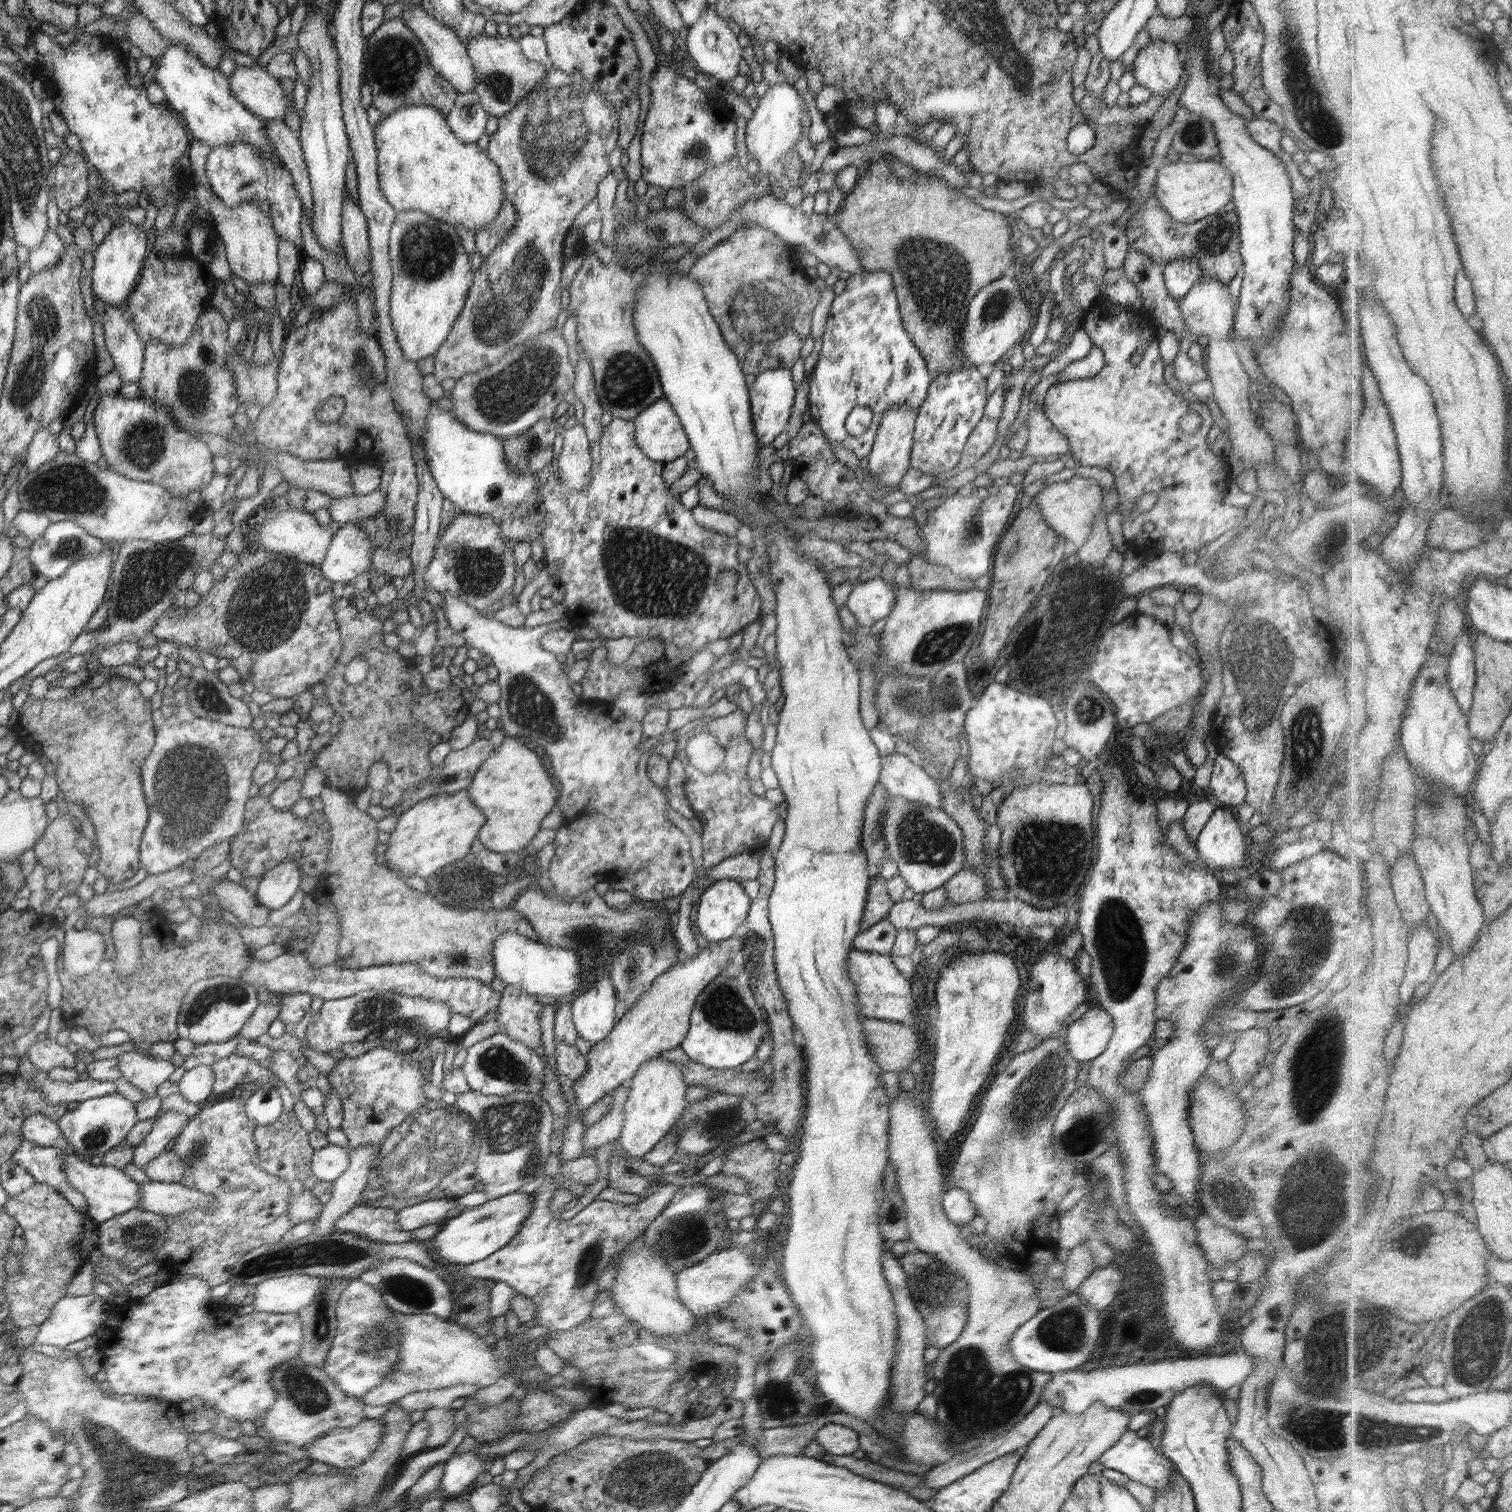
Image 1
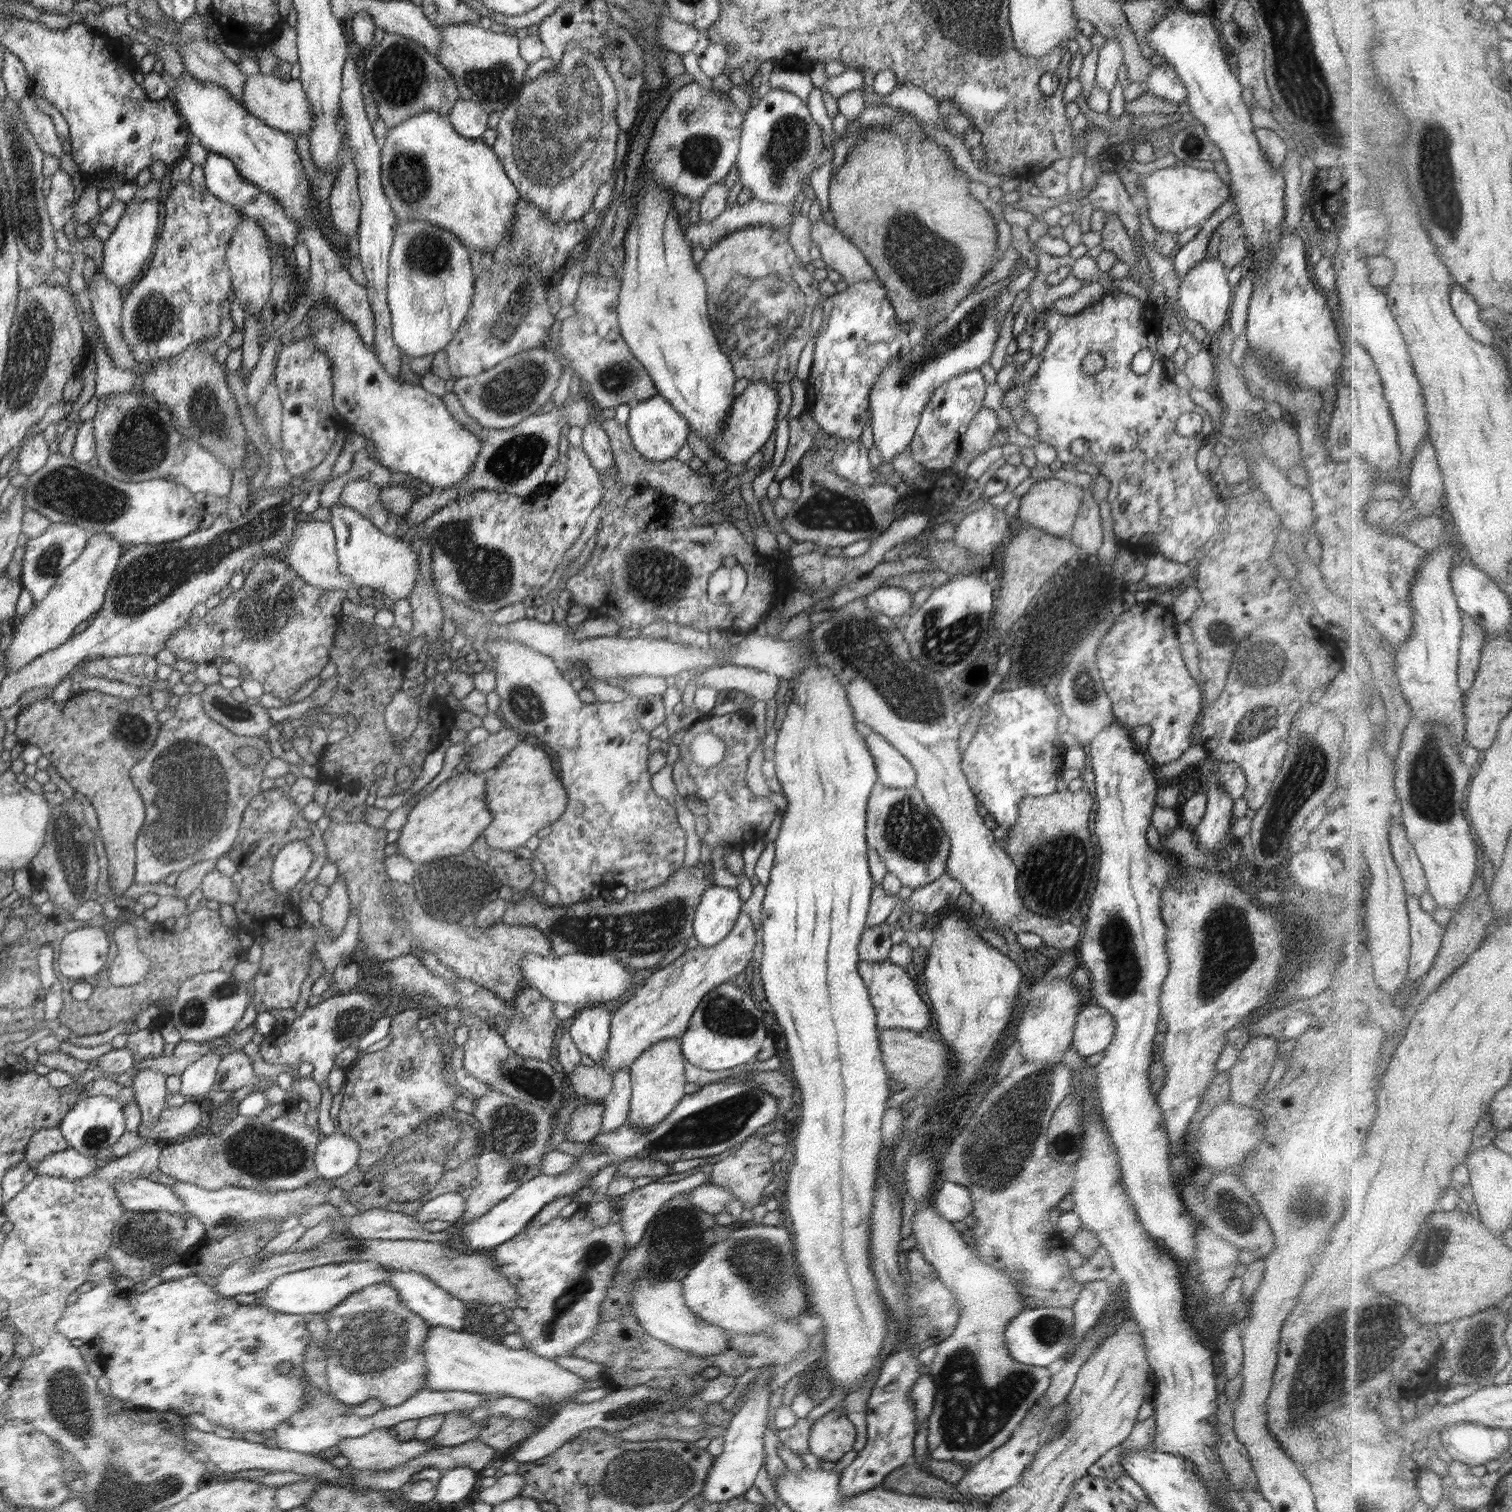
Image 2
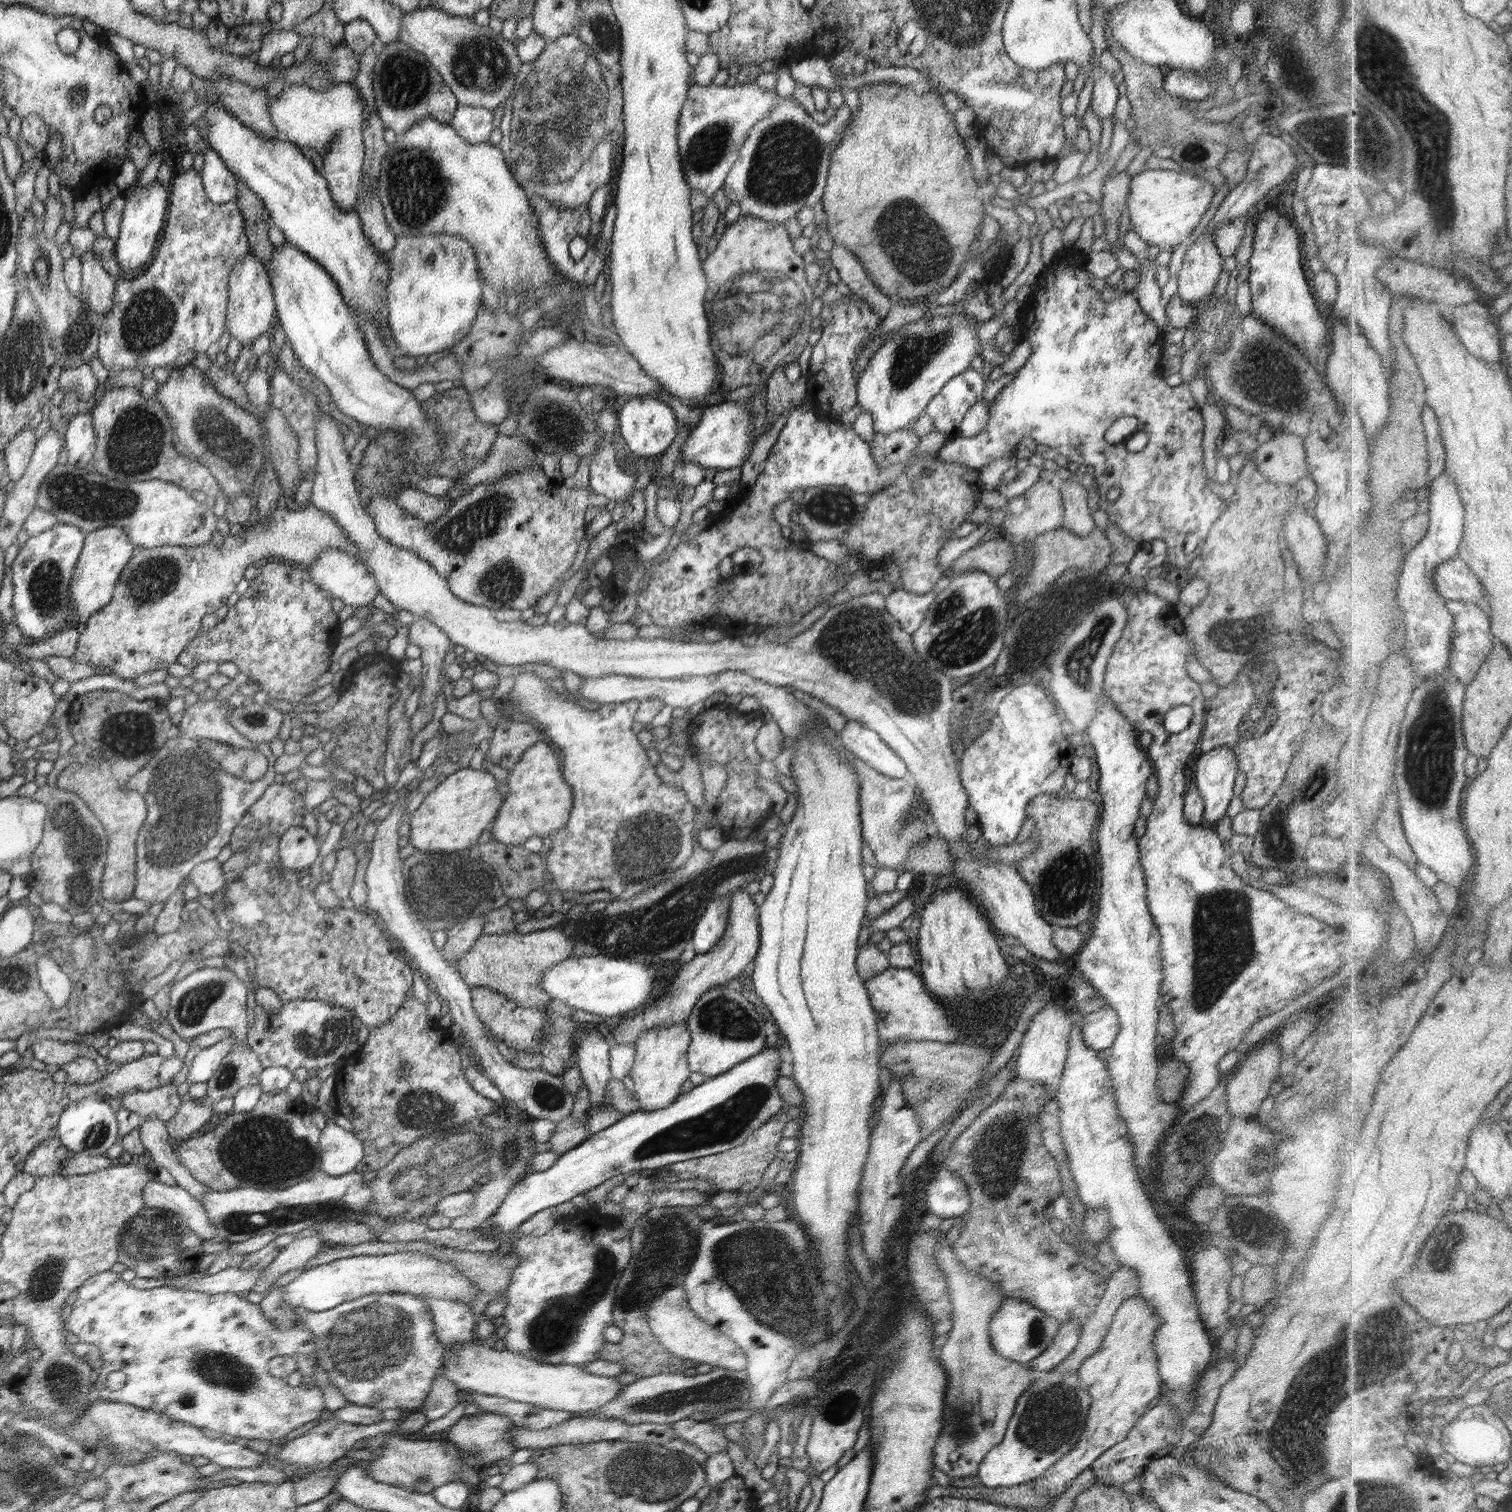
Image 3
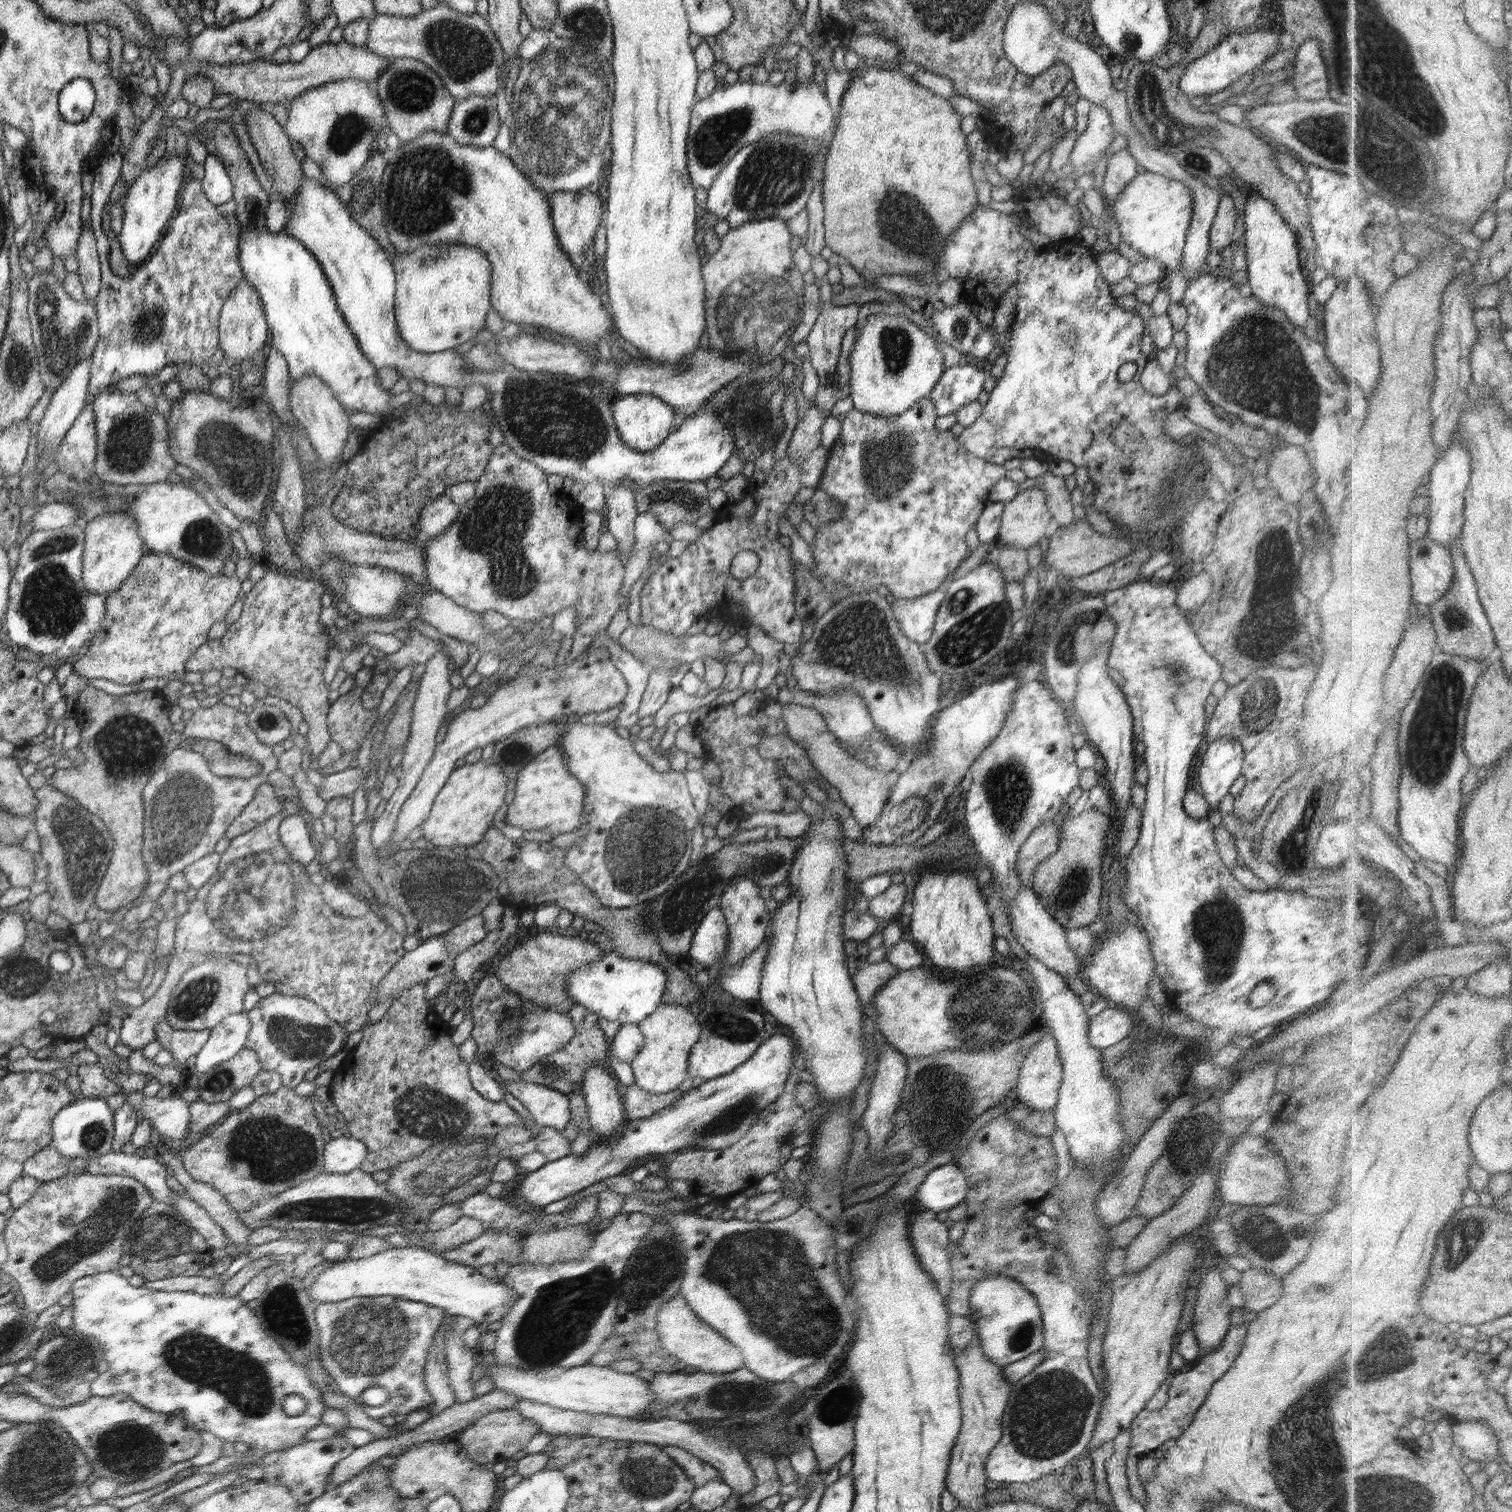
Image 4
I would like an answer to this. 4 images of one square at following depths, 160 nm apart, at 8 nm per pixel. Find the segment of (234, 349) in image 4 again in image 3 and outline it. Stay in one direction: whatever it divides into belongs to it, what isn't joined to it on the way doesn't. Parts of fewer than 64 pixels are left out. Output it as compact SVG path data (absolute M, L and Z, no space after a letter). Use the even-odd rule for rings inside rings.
M249 252L234 266L234 272L230 276L229 300L228 332L230 337L241 345L245 345L252 343L254 338L258 339L263 334L270 332L277 304L266 265L253 252Z

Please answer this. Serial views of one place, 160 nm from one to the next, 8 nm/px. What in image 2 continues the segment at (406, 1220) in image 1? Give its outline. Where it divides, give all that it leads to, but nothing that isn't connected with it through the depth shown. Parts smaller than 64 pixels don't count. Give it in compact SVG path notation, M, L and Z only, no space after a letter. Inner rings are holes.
M461 1192L440 1194L426 1202L414 1218L421 1223L428 1221L446 1221L451 1224L459 1223L466 1210L466 1199Z

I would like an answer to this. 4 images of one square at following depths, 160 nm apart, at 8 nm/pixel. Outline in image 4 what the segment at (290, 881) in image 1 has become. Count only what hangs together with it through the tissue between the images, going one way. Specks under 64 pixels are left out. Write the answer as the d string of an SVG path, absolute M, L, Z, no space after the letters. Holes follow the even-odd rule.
M299 814L284 818L279 828L279 835L282 838L284 847L291 854L291 859L296 862L310 865L312 858L316 856L316 848L312 848L306 820Z

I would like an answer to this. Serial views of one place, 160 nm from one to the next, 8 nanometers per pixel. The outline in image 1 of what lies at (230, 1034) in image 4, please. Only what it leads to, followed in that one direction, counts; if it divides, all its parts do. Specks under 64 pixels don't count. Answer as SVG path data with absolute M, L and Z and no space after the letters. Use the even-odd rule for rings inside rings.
M196 1066L188 1070L178 1082L179 1094L192 1104L211 1102L217 1096L213 1092L214 1072L210 1066Z

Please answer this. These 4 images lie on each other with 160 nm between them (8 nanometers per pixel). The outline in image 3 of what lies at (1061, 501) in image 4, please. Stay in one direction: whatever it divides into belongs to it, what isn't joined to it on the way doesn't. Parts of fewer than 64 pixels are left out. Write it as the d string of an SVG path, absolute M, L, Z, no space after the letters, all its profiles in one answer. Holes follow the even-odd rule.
M1074 479L1063 481L1060 486L1064 509L1062 527L1085 537L1096 527L1088 507L1088 489Z

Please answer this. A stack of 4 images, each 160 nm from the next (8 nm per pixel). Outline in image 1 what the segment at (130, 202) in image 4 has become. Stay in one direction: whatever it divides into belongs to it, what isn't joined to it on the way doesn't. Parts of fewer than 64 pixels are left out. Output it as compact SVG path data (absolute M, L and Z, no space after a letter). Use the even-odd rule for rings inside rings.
M124 220L119 225L113 225L113 229L106 235L106 238L97 245L93 252L94 264L91 275L91 286L96 296L106 306L120 307L120 304L128 298L135 290L136 282L139 282L140 272L143 272L142 262L147 258L148 240L146 230L138 228L129 220Z

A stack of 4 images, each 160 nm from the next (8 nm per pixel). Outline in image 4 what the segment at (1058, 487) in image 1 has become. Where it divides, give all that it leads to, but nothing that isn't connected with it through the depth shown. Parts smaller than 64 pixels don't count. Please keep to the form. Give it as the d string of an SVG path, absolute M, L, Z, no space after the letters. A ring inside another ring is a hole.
M1037 486L1024 489L1005 503L996 542L1026 550L1039 544L1051 520L1045 491Z

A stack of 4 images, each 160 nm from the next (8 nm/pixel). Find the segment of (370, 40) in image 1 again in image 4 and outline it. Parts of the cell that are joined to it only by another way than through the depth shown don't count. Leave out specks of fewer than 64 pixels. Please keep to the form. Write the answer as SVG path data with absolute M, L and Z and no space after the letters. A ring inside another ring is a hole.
M414 58L389 59L387 69L373 83L382 99L384 112L388 117L388 126L402 143L412 142L420 133L430 130L447 132L451 115L458 100L451 93L427 63Z

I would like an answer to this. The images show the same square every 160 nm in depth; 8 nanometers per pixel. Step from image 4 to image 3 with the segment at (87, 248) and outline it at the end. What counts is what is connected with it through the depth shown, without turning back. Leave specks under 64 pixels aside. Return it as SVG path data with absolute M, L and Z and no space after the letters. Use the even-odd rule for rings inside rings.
M90 249L79 256L81 260L81 294L86 304L101 317L110 314L118 277L104 270L97 254Z

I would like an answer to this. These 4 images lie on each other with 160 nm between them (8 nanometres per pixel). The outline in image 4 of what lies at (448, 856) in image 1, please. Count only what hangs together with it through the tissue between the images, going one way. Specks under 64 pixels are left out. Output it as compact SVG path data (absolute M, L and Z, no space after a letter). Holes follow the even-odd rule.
M480 760L476 763L466 763L458 767L448 777L445 785L432 806L430 817L425 821L420 830L423 838L430 842L431 847L442 847L444 849L454 849L458 846L474 846L482 841L486 832L493 827L493 820L500 806L504 804L506 792L508 792L508 774L503 771L496 763Z

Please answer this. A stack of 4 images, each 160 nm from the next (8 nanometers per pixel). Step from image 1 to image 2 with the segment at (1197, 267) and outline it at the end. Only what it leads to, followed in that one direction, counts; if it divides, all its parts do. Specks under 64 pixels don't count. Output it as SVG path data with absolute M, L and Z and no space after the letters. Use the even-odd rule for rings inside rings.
M1230 194L1230 198L1226 199L1214 214L1201 223L1201 228L1194 238L1180 247L1180 250L1173 256L1173 265L1180 280L1190 269L1193 269L1204 257L1208 256L1207 246L1215 230L1236 213L1235 202Z

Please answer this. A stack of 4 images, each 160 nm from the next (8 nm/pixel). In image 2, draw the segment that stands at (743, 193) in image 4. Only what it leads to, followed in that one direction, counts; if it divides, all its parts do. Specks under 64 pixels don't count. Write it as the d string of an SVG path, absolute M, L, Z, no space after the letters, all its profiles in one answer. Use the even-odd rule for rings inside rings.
M784 88L782 90L770 89L761 97L758 106L752 107L745 114L745 119L741 124L739 153L735 163L742 188L748 188L752 198L756 200L793 206L796 196L805 194L803 182L811 180L811 174L815 170L814 161L823 151L823 136L822 127L812 119L807 104L802 102L799 96Z

